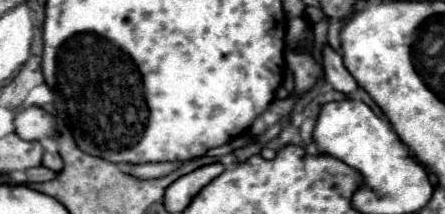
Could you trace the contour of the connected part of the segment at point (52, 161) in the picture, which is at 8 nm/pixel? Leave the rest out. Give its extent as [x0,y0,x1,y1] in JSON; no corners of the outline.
[41,153,63,173]

